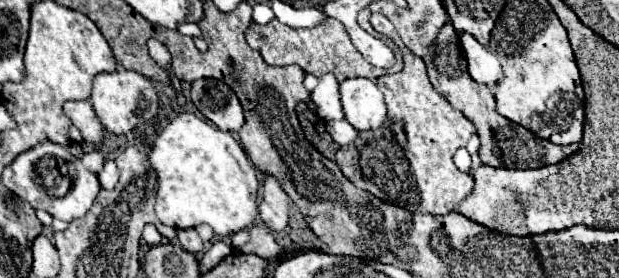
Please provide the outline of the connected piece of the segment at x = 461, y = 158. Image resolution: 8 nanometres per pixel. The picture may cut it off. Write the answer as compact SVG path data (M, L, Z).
M465 148L458 149L456 157L454 154L454 163L455 159L456 159L456 167L458 167L460 171L470 171L471 157L470 153L468 153L468 151L466 151Z

